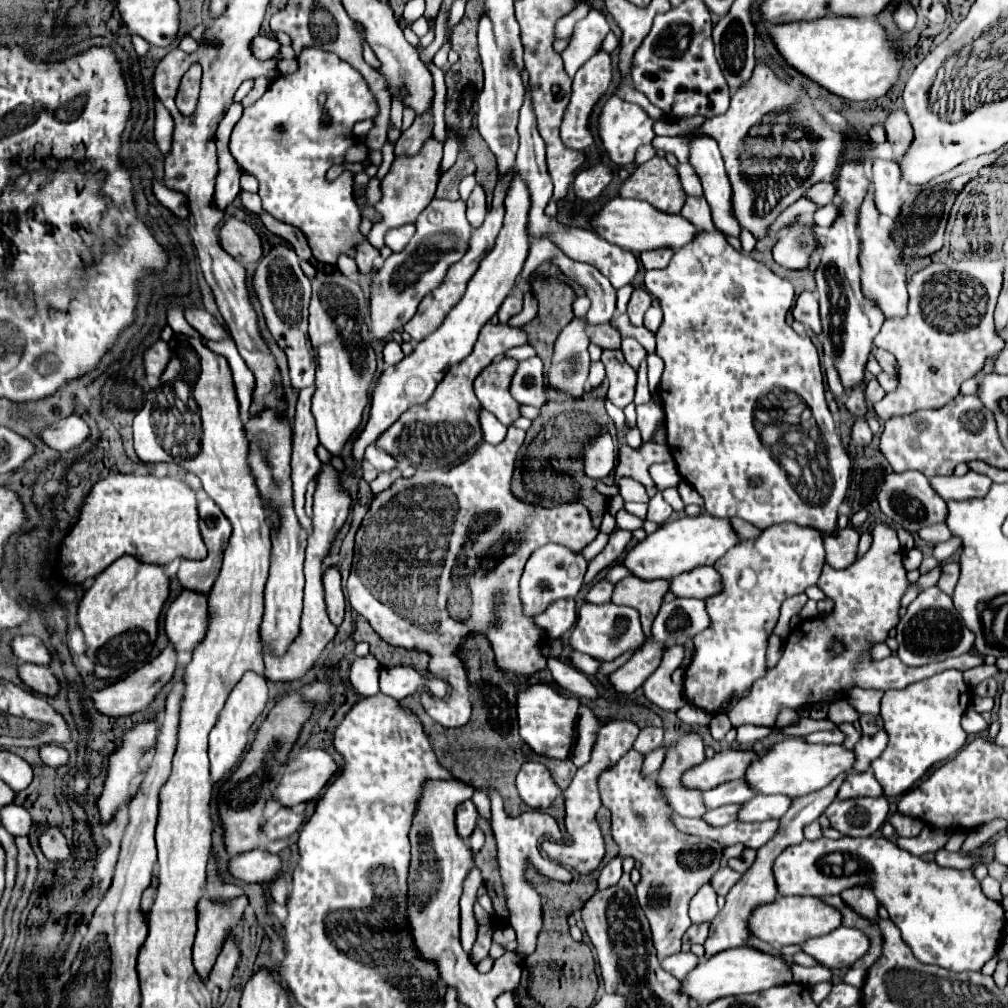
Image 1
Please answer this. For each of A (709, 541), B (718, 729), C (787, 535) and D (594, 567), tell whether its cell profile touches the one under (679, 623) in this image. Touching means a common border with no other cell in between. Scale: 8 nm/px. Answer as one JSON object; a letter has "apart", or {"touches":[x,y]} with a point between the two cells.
{"A":"apart","B":"apart","C":{"touches":[708,620]},"D":"apart"}

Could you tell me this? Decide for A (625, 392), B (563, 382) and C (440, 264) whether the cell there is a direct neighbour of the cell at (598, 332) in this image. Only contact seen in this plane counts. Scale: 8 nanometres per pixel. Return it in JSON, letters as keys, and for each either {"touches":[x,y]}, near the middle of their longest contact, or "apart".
{"A":{"touches":[611,349]},"B":{"touches":[586,333]},"C":"apart"}

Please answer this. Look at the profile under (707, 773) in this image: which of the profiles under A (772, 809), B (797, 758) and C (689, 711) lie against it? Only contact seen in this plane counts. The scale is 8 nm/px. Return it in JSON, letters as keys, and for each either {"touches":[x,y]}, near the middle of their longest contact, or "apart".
{"A":"apart","B":{"touches":[747,766]},"C":"apart"}

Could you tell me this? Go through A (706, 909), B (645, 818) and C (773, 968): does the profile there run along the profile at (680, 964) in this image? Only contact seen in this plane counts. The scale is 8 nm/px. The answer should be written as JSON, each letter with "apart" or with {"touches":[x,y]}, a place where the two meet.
{"A":"apart","B":{"touches":[670,955]},"C":{"touches":[690,969]}}

